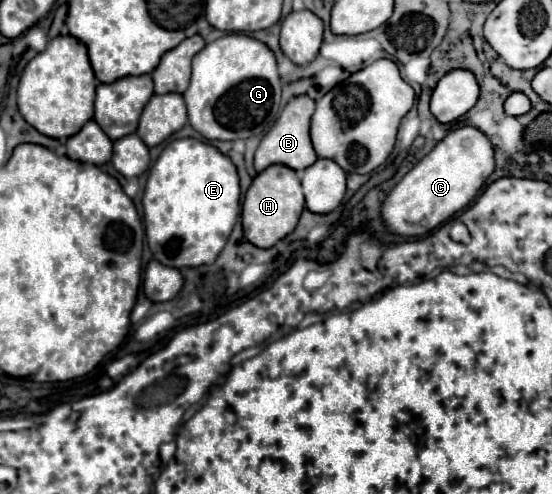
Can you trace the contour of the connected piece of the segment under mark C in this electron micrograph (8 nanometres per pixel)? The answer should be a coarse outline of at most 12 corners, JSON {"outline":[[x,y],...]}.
{"outline":[[475,126],[449,132],[383,202],[387,228],[423,236],[495,170]]}

